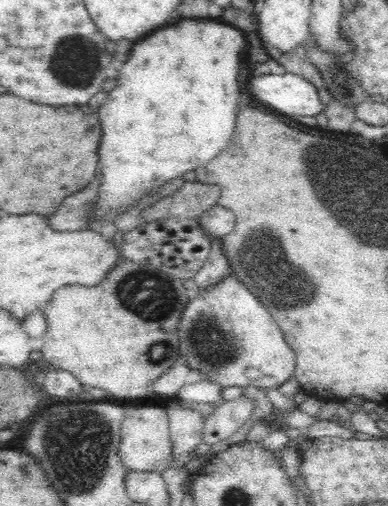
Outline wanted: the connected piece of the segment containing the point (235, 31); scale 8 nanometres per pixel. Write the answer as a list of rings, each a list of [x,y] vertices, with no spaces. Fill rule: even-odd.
[[[218,19],[176,20],[133,43],[108,98],[97,110],[103,132],[98,148],[101,164],[98,169],[103,177],[93,206],[93,220],[97,224],[113,223],[136,200],[152,194],[164,182],[204,166],[228,146],[236,128],[234,112],[238,110],[240,98],[236,76],[246,46],[246,37],[240,29]]]

